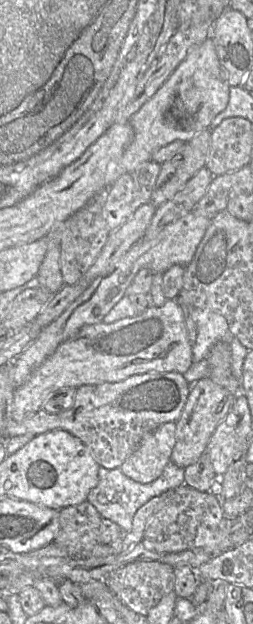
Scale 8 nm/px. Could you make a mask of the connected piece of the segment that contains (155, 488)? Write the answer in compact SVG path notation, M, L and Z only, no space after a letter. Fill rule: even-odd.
M172 461L166 465L156 480L147 484L141 484L130 479L119 468L106 469L100 467L97 485L88 493L86 501L92 504L102 518L113 521L123 532L128 533L132 528L133 516L142 505L151 498L184 484L184 470Z

